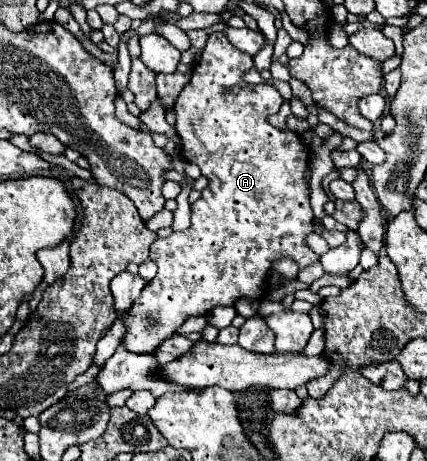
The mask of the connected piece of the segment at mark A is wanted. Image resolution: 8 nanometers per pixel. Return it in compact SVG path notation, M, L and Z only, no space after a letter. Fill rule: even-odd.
M217 31L213 35L209 35L207 39L207 45L203 49L203 55L199 59L199 65L193 69L193 77L191 81L183 87L183 91L179 93L177 101L175 101L175 113L177 113L177 123L175 123L175 129L177 129L177 135L181 137L181 157L189 163L195 163L203 177L209 179L209 185L203 189L201 197L191 205L191 225L189 229L185 231L173 231L169 237L165 239L157 239L153 245L151 245L151 259L157 263L159 271L157 275L147 283L147 287L141 291L141 295L137 297L137 301L131 305L131 309L123 315L123 325L125 325L125 335L121 339L121 343L125 345L127 351L131 353L143 353L143 355L151 355L155 353L155 349L159 349L159 341L165 341L167 337L171 337L171 333L177 333L177 329L189 319L189 317L197 317L197 315L207 315L213 307L219 307L219 305L235 305L237 299L263 299L265 297L265 283L267 283L267 273L271 269L271 263L279 257L293 257L297 261L297 265L303 269L303 267L309 267L311 263L319 261L319 257L305 245L305 237L313 231L313 211L311 211L311 205L309 205L309 193L307 193L307 185L305 185L305 169L307 169L307 159L309 159L309 149L307 145L301 141L299 135L295 133L285 133L285 131L279 131L275 129L273 125L269 125L267 117L269 115L275 115L281 105L283 105L283 97L279 95L279 91L269 85L269 83L259 83L259 85L247 85L243 83L243 75L253 67L253 57L247 57L247 53L235 49L227 37Z

